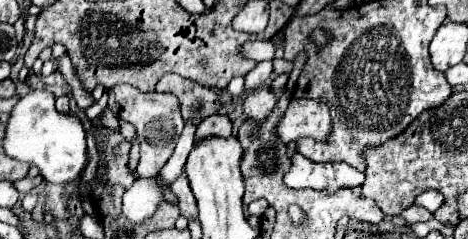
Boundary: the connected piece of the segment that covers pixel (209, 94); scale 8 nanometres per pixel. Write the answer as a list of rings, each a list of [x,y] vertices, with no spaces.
[[[175,73],[163,75],[157,83],[157,91],[173,93],[179,99],[181,115],[185,121],[191,119],[191,115],[195,115],[195,119],[203,121],[207,115],[215,115],[221,109],[219,95],[213,89],[209,89],[201,83],[195,83],[191,79],[183,79]]]

